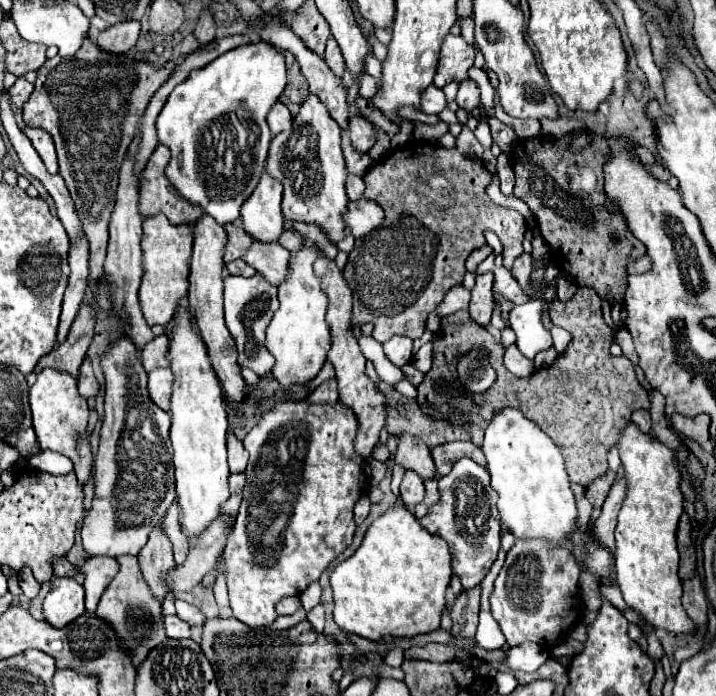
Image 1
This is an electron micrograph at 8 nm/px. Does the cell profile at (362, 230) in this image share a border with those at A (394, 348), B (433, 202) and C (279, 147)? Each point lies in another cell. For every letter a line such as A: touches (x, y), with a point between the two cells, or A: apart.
A: apart
B: touches (381, 221)
C: touches (345, 213)

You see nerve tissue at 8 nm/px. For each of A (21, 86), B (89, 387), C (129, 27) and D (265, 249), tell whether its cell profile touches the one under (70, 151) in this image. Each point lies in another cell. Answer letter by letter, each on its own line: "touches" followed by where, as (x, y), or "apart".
A: touches (29, 96)
B: touches (80, 366)
C: touches (109, 52)
D: apart

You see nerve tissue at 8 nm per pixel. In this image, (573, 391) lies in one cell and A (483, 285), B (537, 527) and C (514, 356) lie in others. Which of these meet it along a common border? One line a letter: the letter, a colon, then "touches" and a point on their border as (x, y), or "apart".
A: touches (474, 320)
B: touches (537, 426)
C: touches (512, 372)

